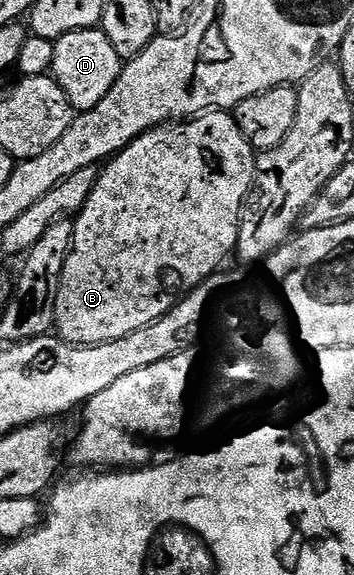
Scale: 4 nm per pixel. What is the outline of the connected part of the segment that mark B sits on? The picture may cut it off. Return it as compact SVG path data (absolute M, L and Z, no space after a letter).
M210 110L200 116L194 116L188 120L170 122L168 124L161 125L159 128L151 128L148 132L142 134L142 136L135 138L132 142L130 142L123 151L117 153L116 156L112 157L112 159L110 159L108 163L100 169L97 181L91 190L91 194L87 198L87 202L83 205L80 212L76 213L75 223L73 226L73 248L69 251L67 266L63 266L61 285L59 286L59 298L55 302L56 335L60 336L61 339L66 340L69 344L102 344L103 342L111 342L115 338L127 338L127 334L131 334L135 330L143 330L143 326L147 326L151 322L155 322L159 318L163 318L163 314L170 312L174 306L180 302L181 298L191 291L192 288L197 288L205 281L206 278L208 278L208 276L211 276L214 272L218 271L218 269L224 265L221 263L223 263L229 255L231 257L234 255L237 246L237 235L241 229L241 212L246 206L247 197L250 193L252 193L256 175L257 156L255 155L255 150L247 142L247 138L243 134L243 130L239 130L235 117L225 110Z

